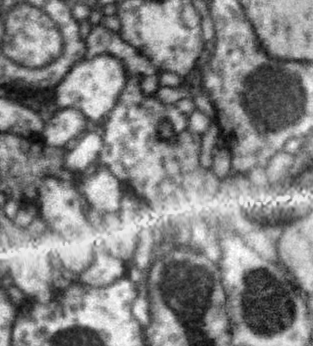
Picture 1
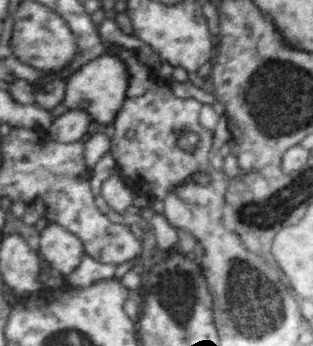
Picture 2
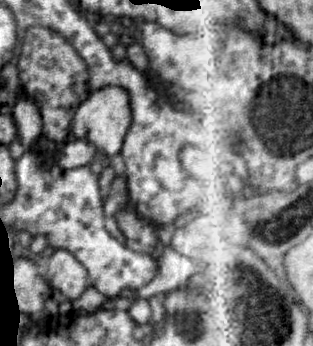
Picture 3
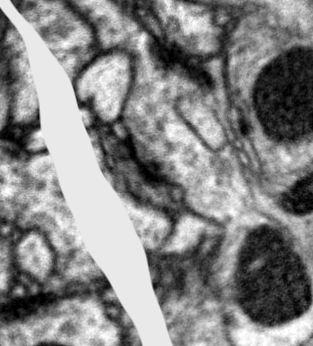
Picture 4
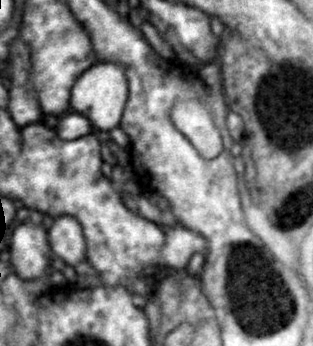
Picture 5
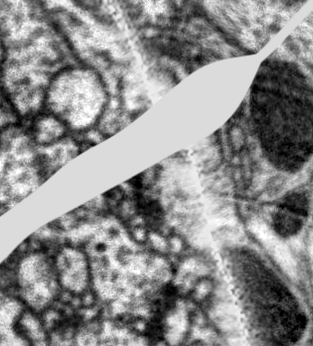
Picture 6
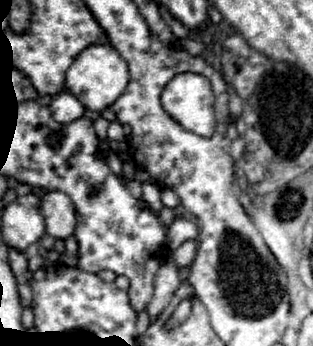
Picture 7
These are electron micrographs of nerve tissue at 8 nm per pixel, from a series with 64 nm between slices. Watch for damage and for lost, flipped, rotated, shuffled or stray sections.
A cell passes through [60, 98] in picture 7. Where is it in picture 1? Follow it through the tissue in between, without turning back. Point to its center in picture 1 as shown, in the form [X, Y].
[67, 124]

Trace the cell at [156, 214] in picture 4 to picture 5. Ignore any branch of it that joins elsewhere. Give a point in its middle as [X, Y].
[63, 177]

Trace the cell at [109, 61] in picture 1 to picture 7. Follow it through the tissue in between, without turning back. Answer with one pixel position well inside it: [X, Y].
[99, 77]

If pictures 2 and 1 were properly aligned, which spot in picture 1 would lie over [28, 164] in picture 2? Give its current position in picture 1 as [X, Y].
[18, 166]

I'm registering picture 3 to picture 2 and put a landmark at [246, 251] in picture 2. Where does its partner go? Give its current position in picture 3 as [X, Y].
[252, 266]

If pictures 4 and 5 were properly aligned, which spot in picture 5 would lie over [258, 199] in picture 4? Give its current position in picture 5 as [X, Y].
[245, 213]

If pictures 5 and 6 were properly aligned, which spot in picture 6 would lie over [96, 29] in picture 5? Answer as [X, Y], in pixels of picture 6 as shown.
[72, 33]

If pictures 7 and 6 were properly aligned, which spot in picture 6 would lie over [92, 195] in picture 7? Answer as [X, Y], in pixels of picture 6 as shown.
[105, 248]

